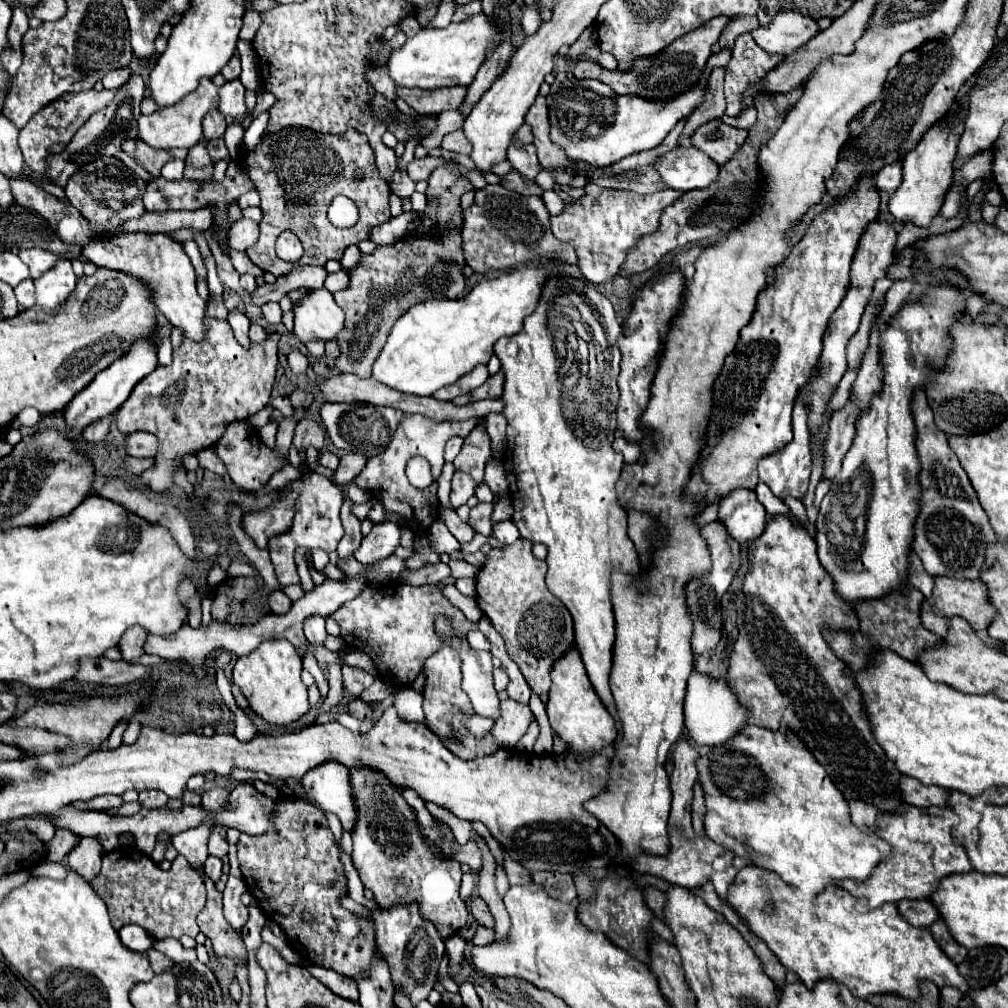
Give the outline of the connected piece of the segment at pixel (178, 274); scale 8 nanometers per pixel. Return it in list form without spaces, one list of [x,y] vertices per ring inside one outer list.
[[[132,232],[122,236],[100,236],[96,238],[94,246],[86,246],[82,254],[94,262],[96,266],[104,266],[116,272],[130,274],[146,284],[146,290],[160,312],[170,320],[172,326],[184,330],[184,336],[200,342],[204,338],[204,312],[206,300],[202,300],[196,292],[196,276],[190,258],[184,252],[182,242],[174,240],[168,234],[146,234],[146,232]]]

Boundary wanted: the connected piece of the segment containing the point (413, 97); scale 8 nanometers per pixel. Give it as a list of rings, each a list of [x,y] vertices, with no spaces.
[[[398,88],[398,96],[410,104],[418,114],[440,114],[444,111],[458,110],[466,88],[438,88],[438,90],[422,90],[422,88]]]

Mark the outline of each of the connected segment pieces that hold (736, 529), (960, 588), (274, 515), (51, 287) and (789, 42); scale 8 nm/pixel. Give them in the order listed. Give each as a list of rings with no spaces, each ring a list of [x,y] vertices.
[[[736,488],[720,502],[718,520],[740,544],[762,534],[766,526],[766,508],[758,502],[754,490]]]
[[[934,576],[932,596],[926,598],[920,606],[922,626],[938,636],[946,636],[946,620],[952,616],[964,618],[976,632],[988,628],[990,618],[994,618],[994,608],[990,606],[990,602],[986,602],[986,584],[982,580],[958,580],[948,576]]]
[[[282,490],[278,502],[274,500],[266,510],[248,512],[242,516],[244,532],[256,542],[258,548],[268,548],[270,536],[284,534],[292,526],[294,516],[294,500],[298,498],[296,490]]]
[[[58,260],[48,272],[34,280],[34,286],[36,304],[44,310],[56,310],[76,286],[76,276],[72,272],[70,260]]]
[[[794,12],[778,14],[770,26],[760,26],[752,38],[770,54],[788,56],[820,32],[818,22]]]

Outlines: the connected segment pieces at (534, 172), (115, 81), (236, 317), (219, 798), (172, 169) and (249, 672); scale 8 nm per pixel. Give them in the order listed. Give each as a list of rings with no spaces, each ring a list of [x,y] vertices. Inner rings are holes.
[[[512,144],[508,148],[508,162],[526,180],[534,180],[540,172],[540,164],[538,164],[538,158],[536,158],[534,144],[528,144],[528,146],[514,146]]]
[[[126,66],[126,68],[118,68],[118,70],[112,70],[110,74],[106,74],[106,76],[102,78],[102,84],[104,84],[104,88],[116,90],[116,88],[124,86],[130,76],[132,76],[132,70],[130,70],[128,66]]]
[[[238,308],[230,310],[228,314],[228,324],[232,326],[234,330],[234,336],[238,342],[242,342],[242,346],[248,346],[250,344],[250,338],[248,338],[248,326],[250,326],[250,320],[244,312],[240,312]]]
[[[216,786],[216,788],[212,788],[212,790],[202,798],[202,806],[204,806],[206,810],[210,810],[210,812],[218,812],[218,810],[224,806],[226,798],[228,798],[228,790]]]
[[[170,160],[162,168],[162,176],[166,180],[180,180],[182,178],[182,170],[184,170],[184,160]]]
[[[286,640],[262,642],[254,652],[236,660],[232,670],[232,682],[242,690],[248,700],[248,706],[254,714],[264,718],[270,724],[290,724],[300,720],[308,710],[308,688],[302,678],[302,660],[296,654],[296,648]]]

